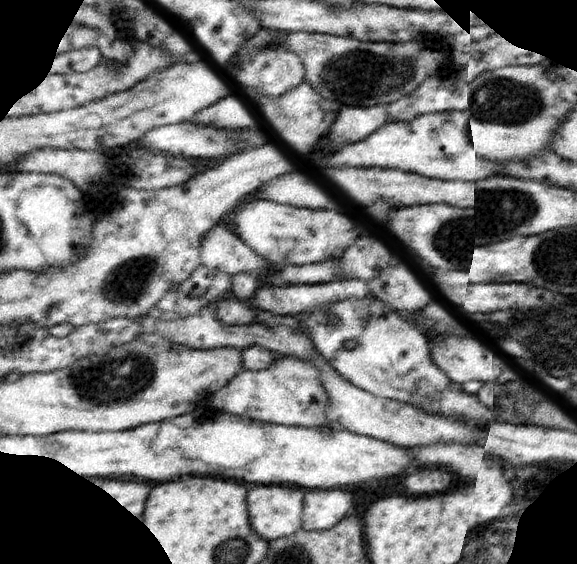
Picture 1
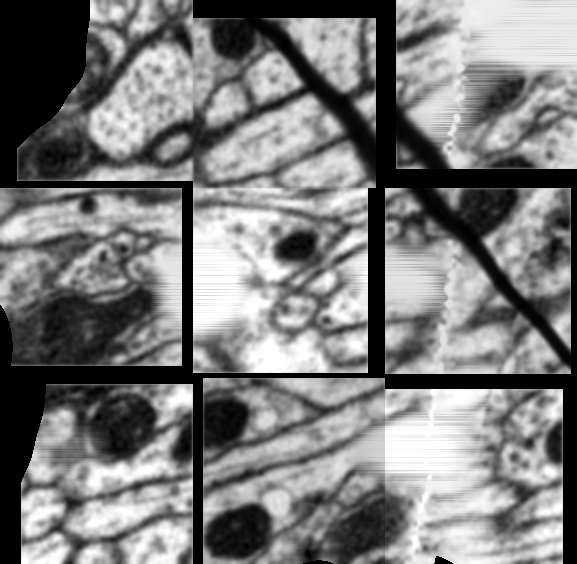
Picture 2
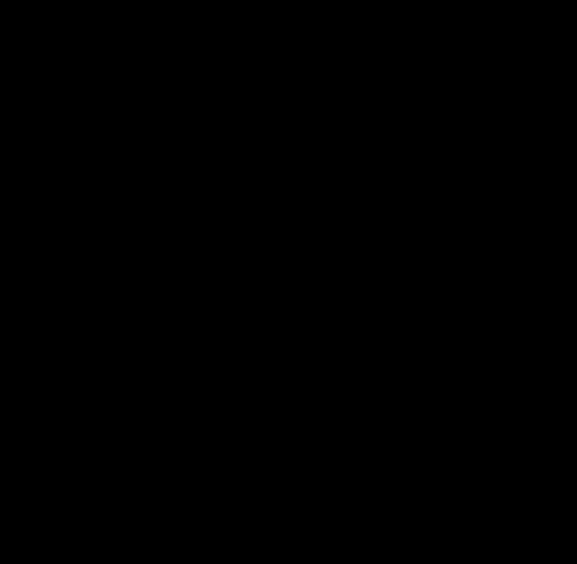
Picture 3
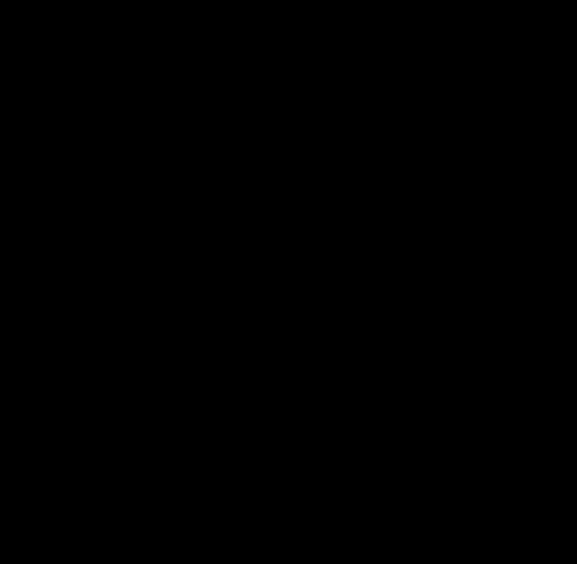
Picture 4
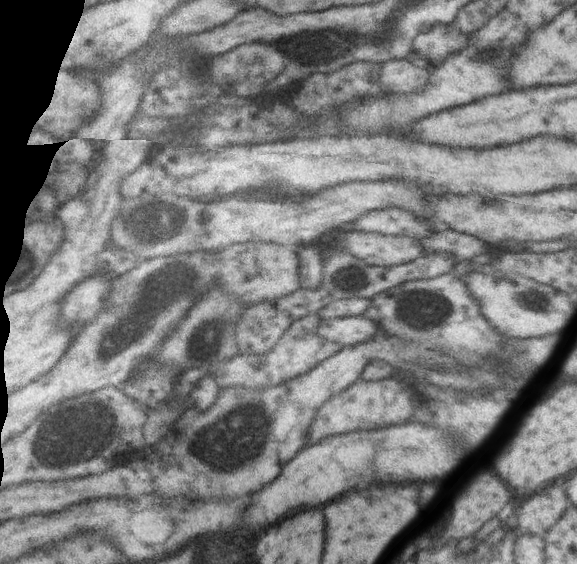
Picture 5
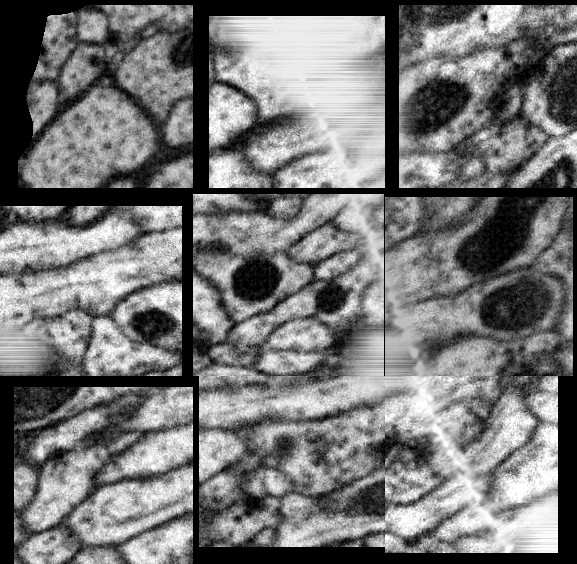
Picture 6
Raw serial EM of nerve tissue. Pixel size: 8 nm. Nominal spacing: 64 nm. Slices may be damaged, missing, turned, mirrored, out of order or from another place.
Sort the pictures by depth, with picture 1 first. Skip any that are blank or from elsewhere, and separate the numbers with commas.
1, 2, 5, 6

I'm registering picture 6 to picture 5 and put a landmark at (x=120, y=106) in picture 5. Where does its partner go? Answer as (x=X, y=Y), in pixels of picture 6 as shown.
(x=514, y=398)

